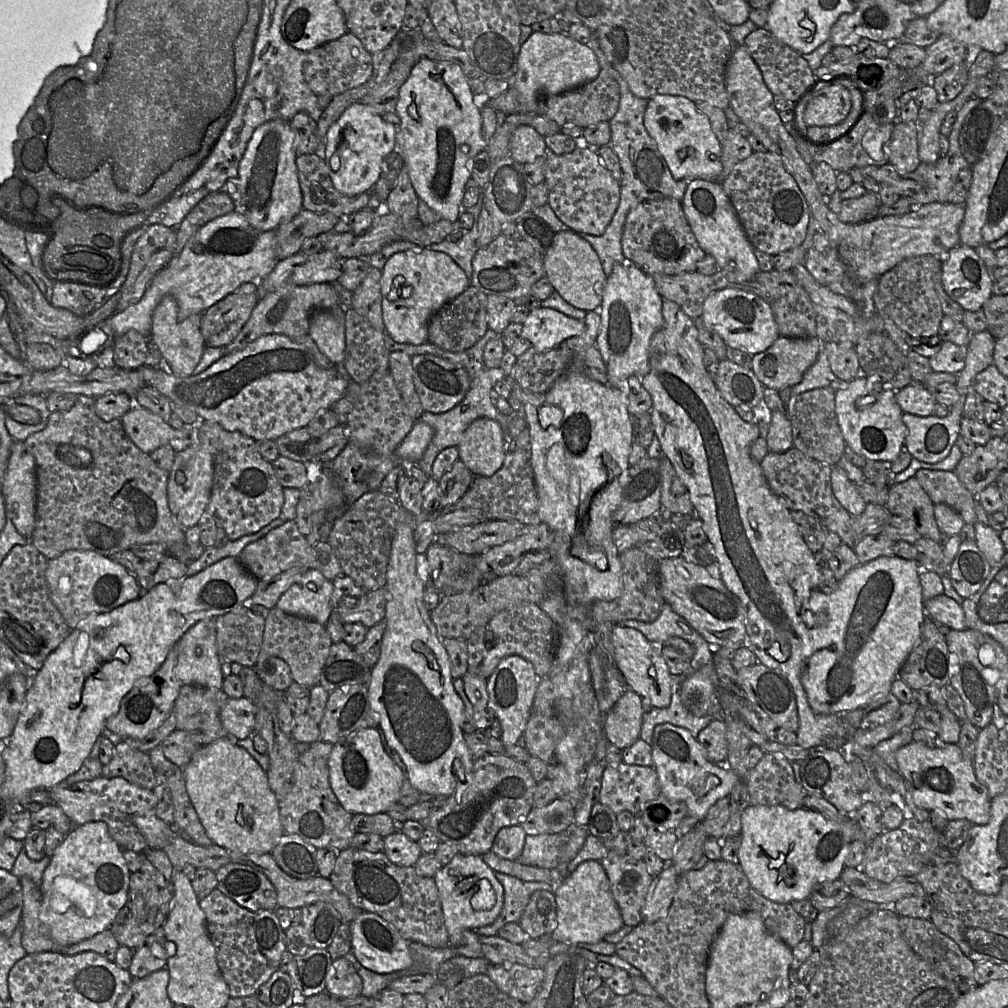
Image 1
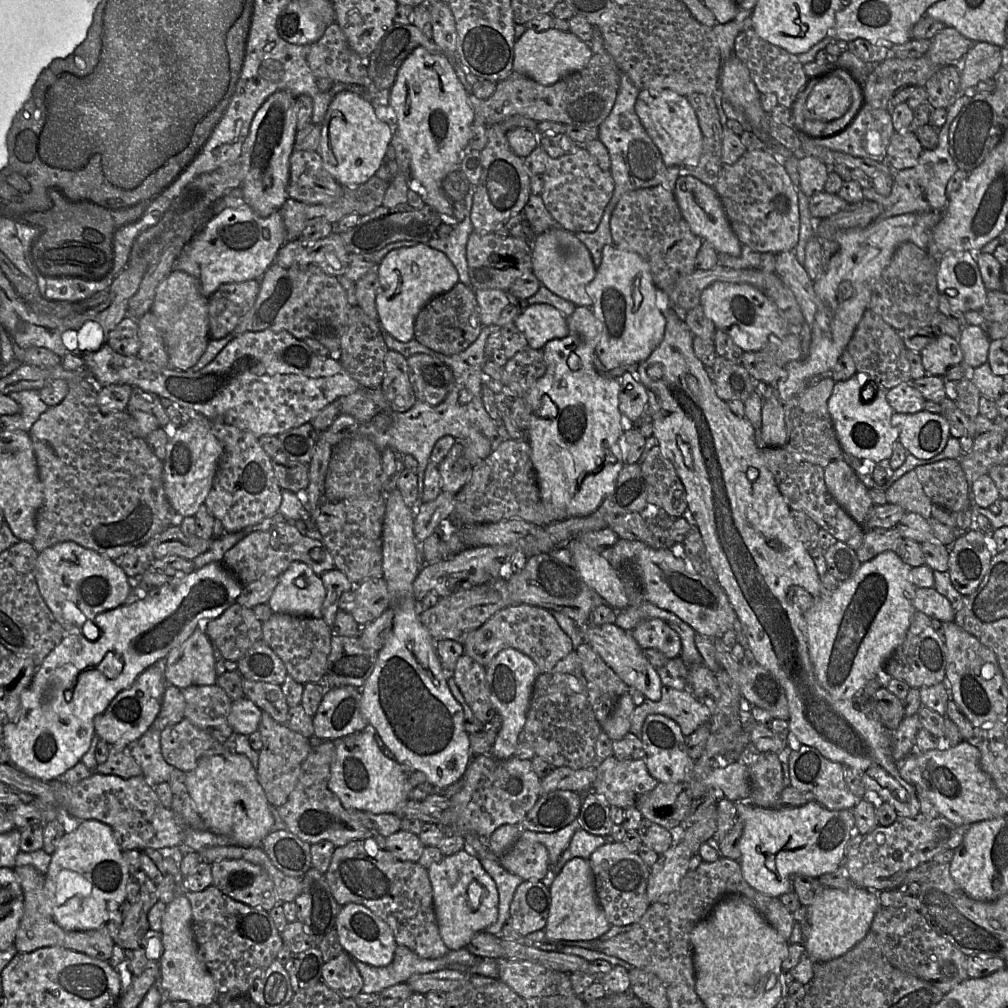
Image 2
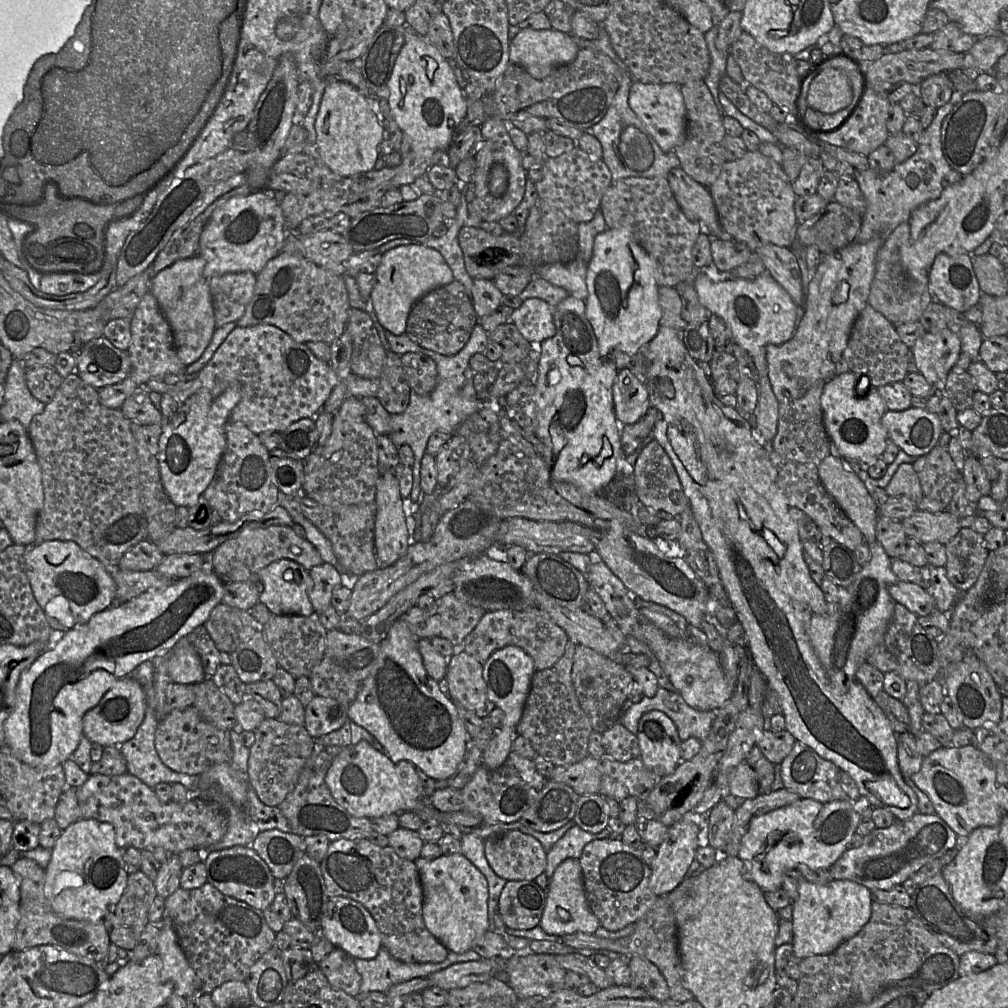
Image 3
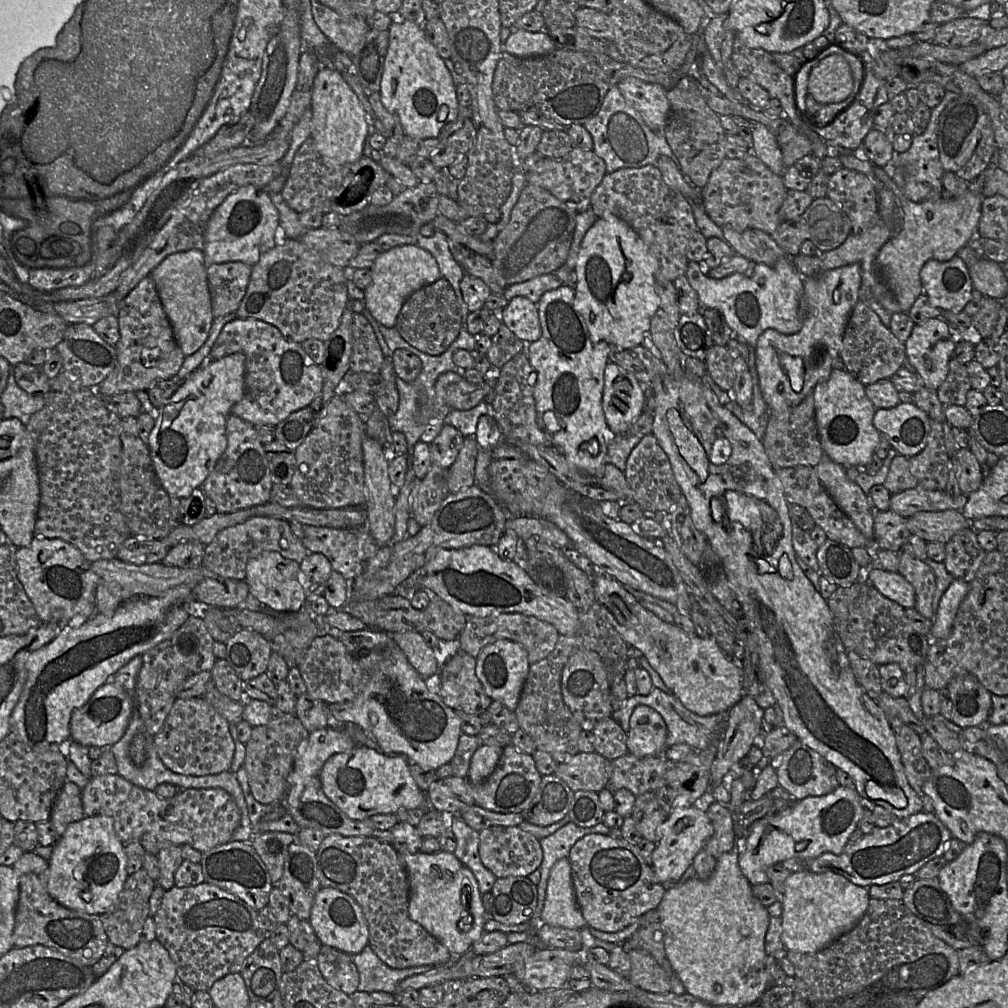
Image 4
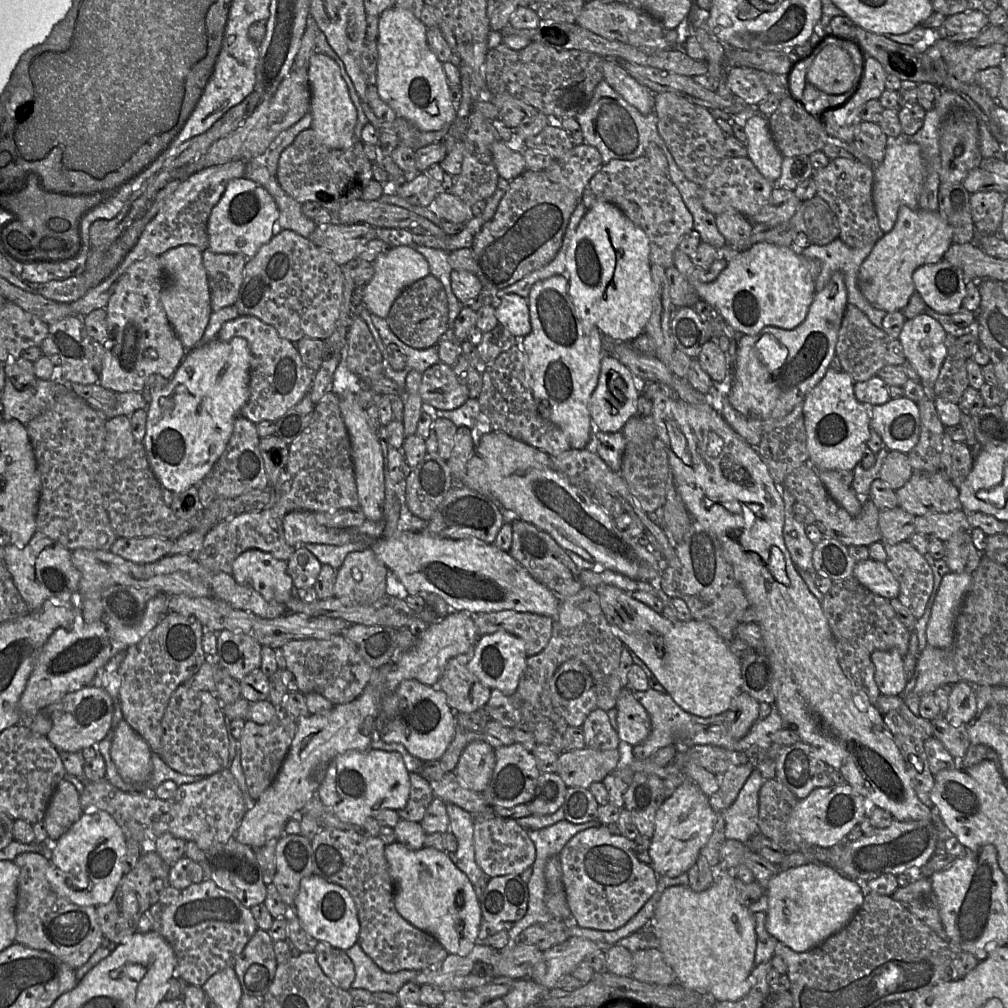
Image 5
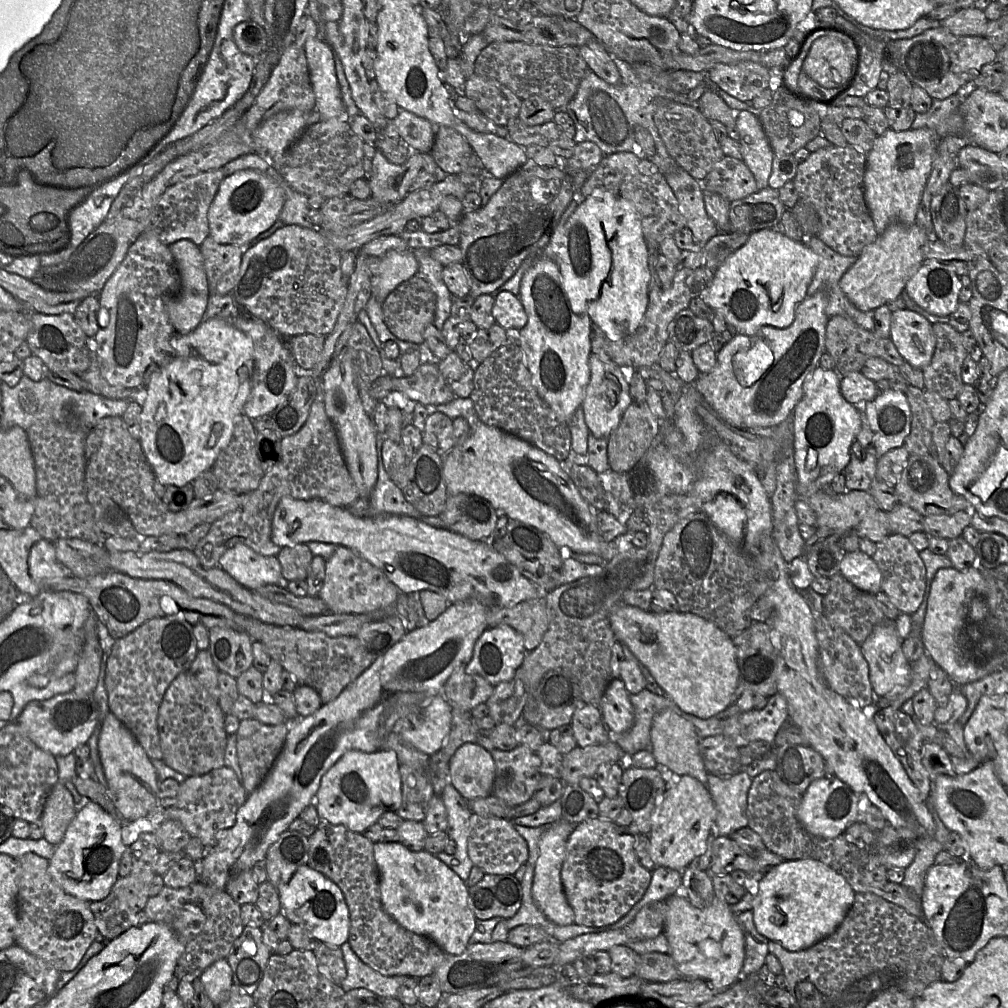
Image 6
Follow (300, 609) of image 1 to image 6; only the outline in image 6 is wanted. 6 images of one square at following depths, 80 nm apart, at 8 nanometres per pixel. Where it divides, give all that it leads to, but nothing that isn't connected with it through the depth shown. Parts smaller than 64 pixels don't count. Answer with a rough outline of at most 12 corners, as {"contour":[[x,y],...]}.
{"contour":[[244,544],[218,567],[250,590],[285,581],[277,557]]}

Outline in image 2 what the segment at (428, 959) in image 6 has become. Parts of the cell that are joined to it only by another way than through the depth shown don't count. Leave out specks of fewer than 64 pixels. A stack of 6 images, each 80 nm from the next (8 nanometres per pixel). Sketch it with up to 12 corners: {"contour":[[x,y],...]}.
{"contour":[[364,841],[333,852],[335,901],[365,906],[398,946],[445,956],[427,869]]}

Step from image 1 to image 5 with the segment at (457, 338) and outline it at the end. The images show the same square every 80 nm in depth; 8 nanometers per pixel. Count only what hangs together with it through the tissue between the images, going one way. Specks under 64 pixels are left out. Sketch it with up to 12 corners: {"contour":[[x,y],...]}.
{"contour":[[432,275],[395,299],[385,320],[403,343],[435,347],[450,329]]}

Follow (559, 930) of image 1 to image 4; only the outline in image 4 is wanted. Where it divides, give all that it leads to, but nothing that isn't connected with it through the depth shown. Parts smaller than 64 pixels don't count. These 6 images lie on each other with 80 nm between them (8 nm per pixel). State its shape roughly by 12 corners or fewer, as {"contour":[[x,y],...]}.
{"contour":[[568,858],[548,878],[541,924],[581,930]]}

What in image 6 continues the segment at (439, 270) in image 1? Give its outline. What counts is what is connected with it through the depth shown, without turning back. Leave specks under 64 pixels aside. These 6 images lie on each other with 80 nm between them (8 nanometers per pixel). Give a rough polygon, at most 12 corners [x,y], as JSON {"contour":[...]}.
{"contour":[[390,250],[372,276],[371,293],[382,303],[418,272],[412,250]]}

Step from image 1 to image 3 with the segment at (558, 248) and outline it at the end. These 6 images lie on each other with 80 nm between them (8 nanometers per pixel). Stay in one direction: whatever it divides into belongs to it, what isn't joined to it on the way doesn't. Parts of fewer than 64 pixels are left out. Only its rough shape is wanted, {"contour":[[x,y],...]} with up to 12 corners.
{"contour":[[587,263],[543,264],[536,271],[585,301]]}

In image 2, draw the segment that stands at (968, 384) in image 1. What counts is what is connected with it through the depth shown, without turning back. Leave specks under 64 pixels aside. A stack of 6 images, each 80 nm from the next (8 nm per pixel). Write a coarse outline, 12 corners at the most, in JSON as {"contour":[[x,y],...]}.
{"contour":[[983,326],[962,328],[959,343],[969,369],[988,362],[991,341]]}

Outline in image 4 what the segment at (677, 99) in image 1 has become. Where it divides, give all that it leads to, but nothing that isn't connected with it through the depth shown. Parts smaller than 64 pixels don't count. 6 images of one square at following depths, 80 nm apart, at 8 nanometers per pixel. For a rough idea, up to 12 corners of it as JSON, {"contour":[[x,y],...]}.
{"contour":[[634,77],[617,87],[645,124],[663,134],[668,90]]}

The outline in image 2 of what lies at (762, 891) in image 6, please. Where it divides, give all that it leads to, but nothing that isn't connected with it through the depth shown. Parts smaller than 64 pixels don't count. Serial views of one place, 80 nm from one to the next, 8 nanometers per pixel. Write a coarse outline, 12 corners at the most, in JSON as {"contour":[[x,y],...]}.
{"contour":[[824,887],[806,908],[805,952],[837,958],[866,936],[880,891]]}

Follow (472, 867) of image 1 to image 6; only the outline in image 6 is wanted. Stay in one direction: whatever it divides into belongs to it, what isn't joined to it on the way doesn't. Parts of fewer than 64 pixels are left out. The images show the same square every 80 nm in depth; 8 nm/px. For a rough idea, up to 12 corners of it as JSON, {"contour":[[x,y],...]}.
{"contour":[[373,843],[381,903],[460,955],[468,886],[426,850]]}

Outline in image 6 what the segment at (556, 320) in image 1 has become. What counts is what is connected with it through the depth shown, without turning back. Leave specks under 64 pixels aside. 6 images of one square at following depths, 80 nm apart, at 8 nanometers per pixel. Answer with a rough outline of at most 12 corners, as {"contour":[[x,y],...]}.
{"contour":[[501,291],[492,315],[504,329],[522,329],[527,315],[520,298]]}

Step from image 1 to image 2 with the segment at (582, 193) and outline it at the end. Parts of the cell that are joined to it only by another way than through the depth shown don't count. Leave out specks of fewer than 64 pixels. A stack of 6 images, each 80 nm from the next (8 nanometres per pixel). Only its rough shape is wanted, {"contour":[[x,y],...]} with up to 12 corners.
{"contour":[[583,146],[550,157],[540,196],[561,228],[597,229],[614,192]]}

